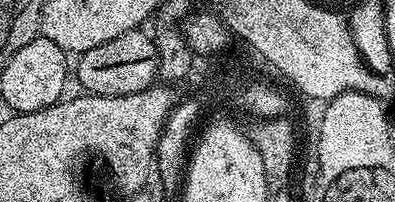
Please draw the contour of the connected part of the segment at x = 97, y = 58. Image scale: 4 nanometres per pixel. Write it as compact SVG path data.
M145 30L119 34L119 38L111 38L111 42L103 42L103 46L95 46L95 50L87 50L76 57L75 80L82 84L86 93L94 96L122 96L123 94L139 94L143 90L154 87L157 75L157 41Z

